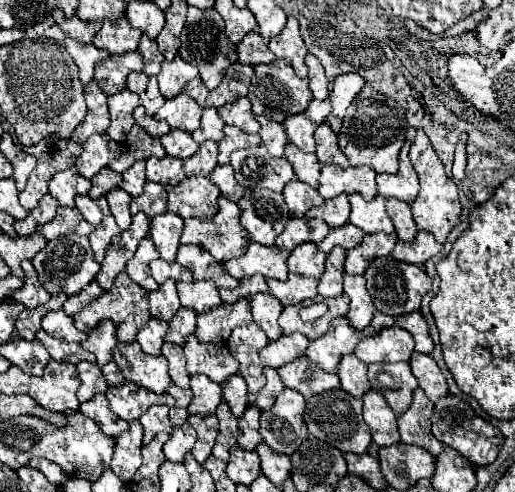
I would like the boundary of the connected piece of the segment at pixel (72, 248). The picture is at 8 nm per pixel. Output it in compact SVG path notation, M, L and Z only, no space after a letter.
M76 232L66 234L66 236L56 236L54 240L48 240L46 248L42 248L42 252L38 252L32 258L32 266L38 274L40 284L52 294L78 294L86 284L90 284L96 278L96 272L100 270L100 264L94 260L88 236L80 236Z

